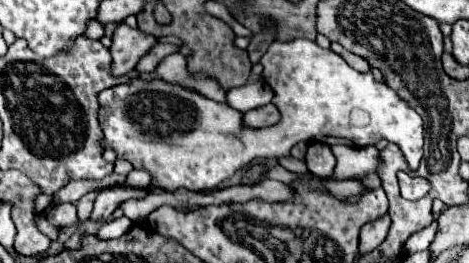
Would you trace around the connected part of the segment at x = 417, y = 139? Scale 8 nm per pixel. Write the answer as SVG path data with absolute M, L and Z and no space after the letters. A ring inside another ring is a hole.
M305 38L275 42L261 58L261 64L264 67L263 81L274 93L271 102L281 110L281 120L277 124L261 130L245 128L241 124L243 114L227 104L209 100L197 92L185 90L165 80L137 78L129 84L121 84L99 94L99 122L105 134L105 148L113 148L119 158L129 160L137 170L149 170L153 176L153 186L161 190L211 190L255 158L289 156L289 150L297 142L323 142L329 146L345 144L363 148L385 138L401 148L411 172L419 168L419 162L423 158L421 116L405 100L401 100L393 88L389 88L385 82L377 82L371 72L355 72L339 54L323 50L313 40Z

